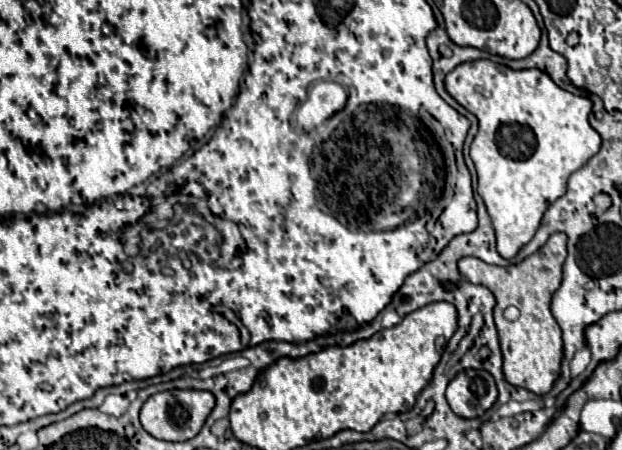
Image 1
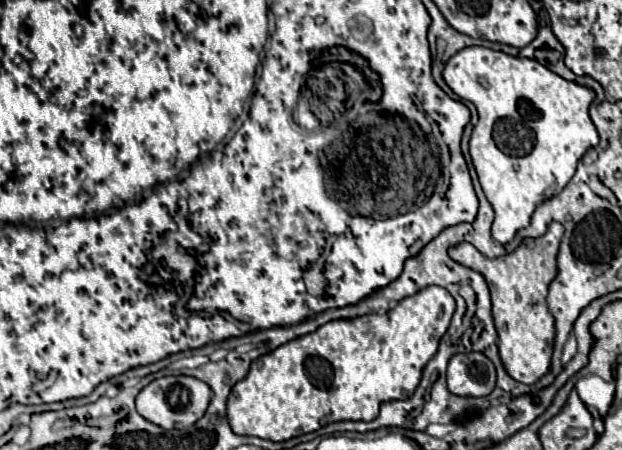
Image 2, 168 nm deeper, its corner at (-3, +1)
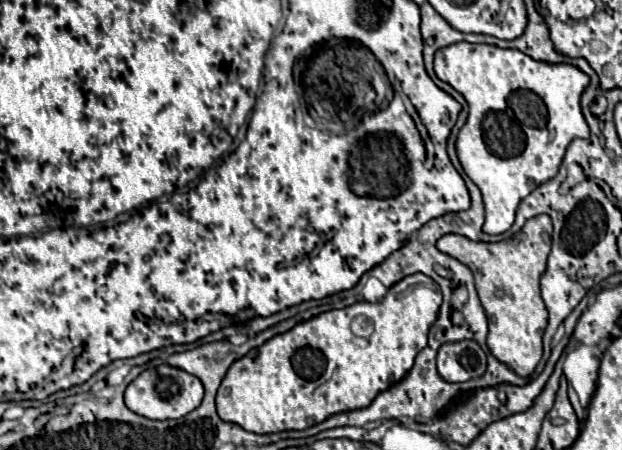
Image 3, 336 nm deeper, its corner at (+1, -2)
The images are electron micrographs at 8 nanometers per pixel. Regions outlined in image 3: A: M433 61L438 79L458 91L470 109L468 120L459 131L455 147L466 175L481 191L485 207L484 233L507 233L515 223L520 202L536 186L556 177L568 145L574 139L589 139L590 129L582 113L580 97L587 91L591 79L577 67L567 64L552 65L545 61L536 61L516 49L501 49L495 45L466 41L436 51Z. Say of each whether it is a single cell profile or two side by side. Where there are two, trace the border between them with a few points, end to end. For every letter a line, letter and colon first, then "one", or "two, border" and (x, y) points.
A: one

